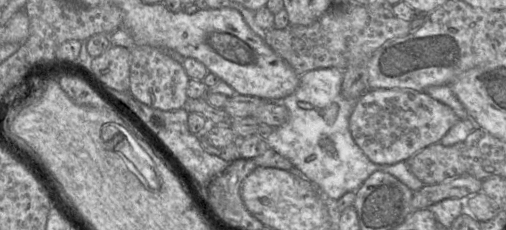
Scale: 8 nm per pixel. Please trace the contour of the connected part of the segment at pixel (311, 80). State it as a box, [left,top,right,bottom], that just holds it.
[266,67,425,199]

